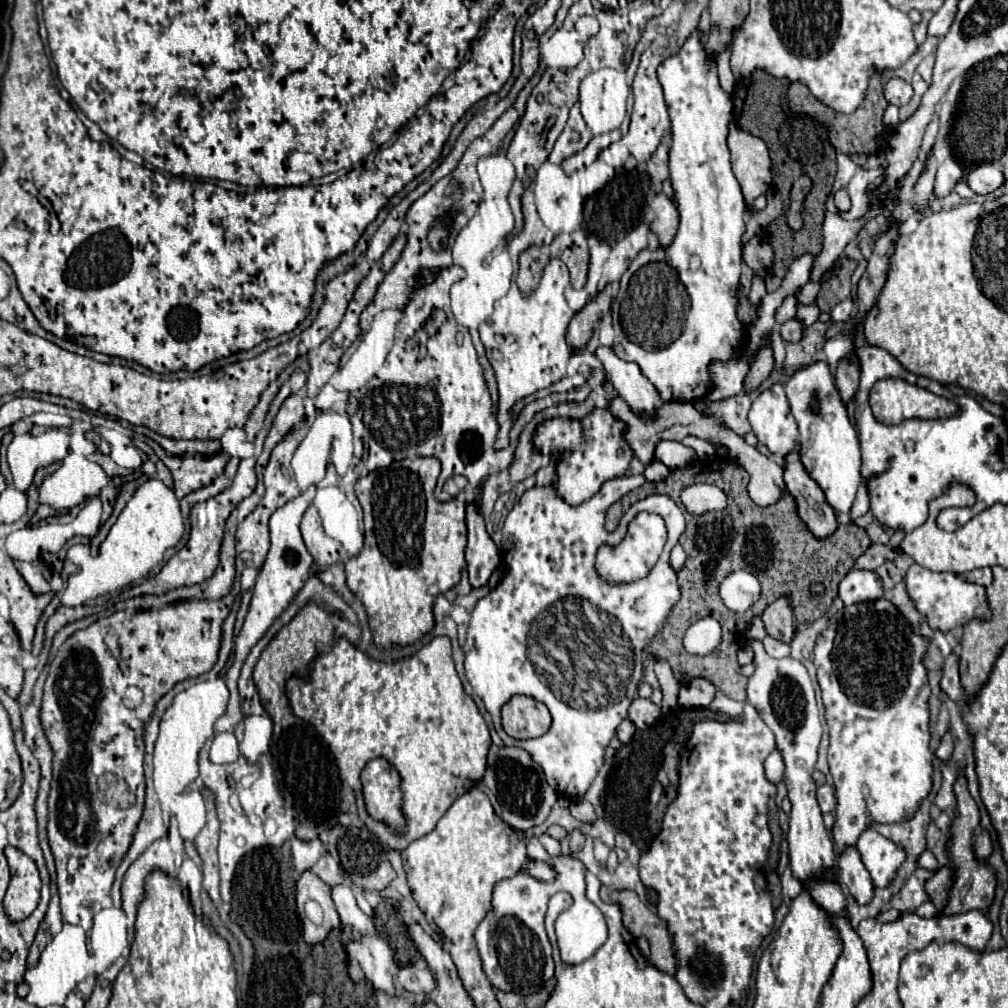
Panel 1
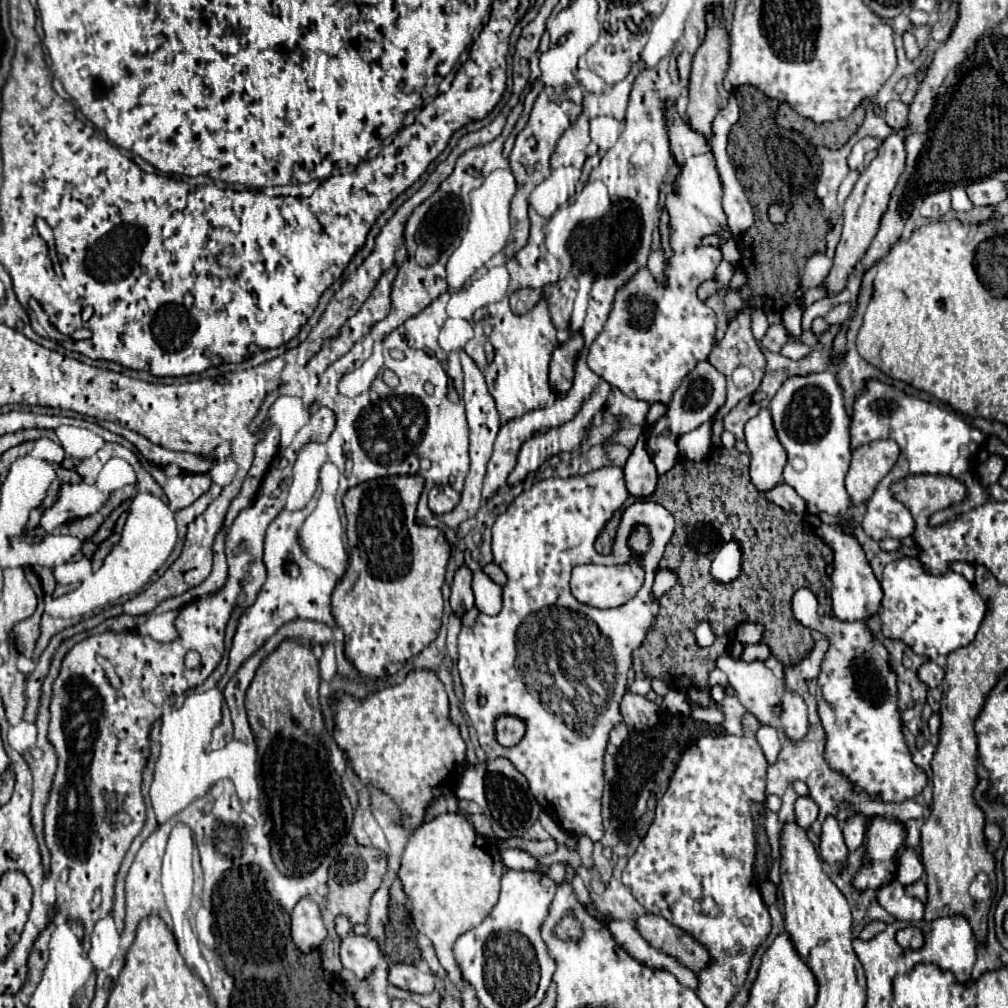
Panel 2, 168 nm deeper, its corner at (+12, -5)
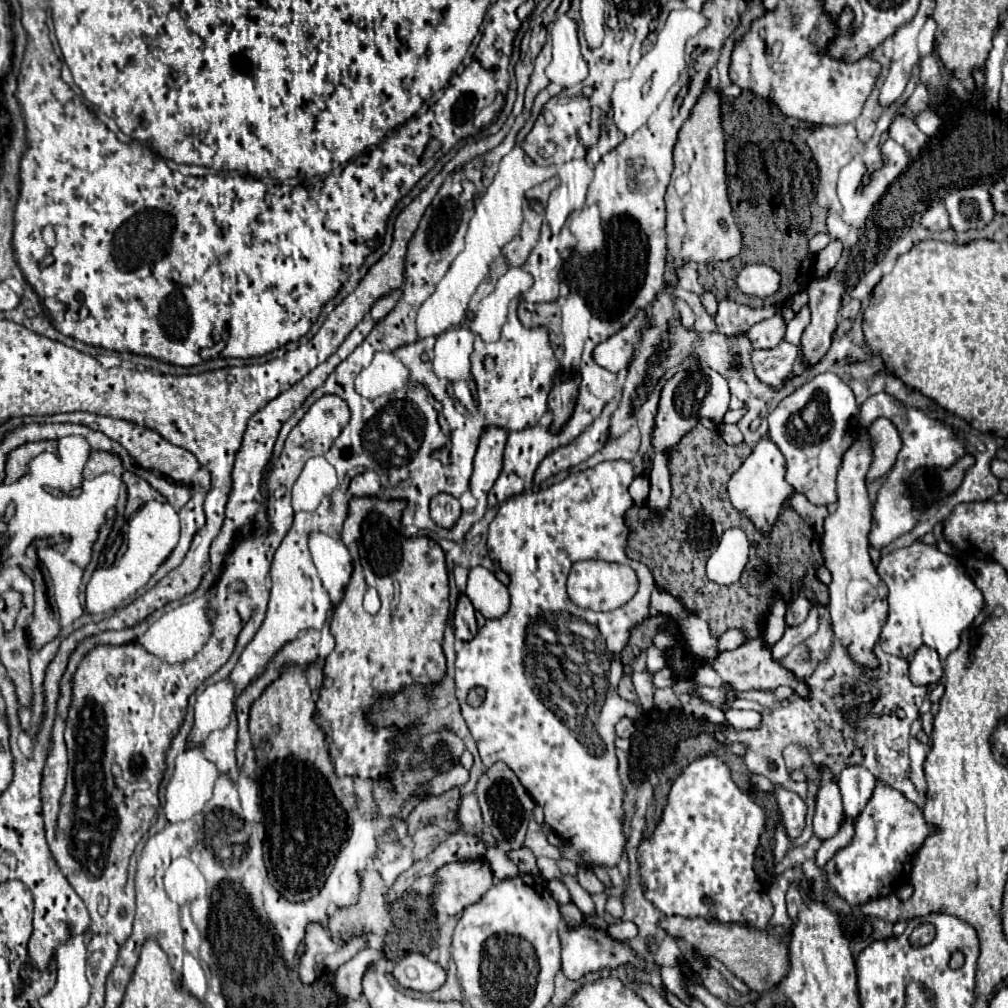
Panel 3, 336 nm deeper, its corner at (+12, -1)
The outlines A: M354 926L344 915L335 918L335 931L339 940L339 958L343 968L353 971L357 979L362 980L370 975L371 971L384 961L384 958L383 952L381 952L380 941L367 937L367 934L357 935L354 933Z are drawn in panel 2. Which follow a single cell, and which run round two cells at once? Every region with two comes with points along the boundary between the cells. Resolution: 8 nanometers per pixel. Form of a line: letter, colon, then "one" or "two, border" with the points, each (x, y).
A: one

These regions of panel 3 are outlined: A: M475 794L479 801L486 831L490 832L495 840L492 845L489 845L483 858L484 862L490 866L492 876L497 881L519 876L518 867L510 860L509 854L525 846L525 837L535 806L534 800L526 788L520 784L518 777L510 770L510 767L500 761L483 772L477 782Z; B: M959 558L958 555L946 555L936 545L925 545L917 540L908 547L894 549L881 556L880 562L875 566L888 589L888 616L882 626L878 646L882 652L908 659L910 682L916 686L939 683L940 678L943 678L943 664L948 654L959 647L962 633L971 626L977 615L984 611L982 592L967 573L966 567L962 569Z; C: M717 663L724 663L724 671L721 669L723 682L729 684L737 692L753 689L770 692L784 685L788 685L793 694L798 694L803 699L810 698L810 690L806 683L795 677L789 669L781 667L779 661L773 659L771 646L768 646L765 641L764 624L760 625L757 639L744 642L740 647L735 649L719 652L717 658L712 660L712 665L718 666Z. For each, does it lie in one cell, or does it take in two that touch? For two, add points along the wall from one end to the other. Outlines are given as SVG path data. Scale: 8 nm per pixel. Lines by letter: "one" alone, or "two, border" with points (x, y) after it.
A: one
B: two, border (909, 660), (909, 657), (920, 646), (926, 645), (930, 646), (937, 653), (943, 663)
C: one

